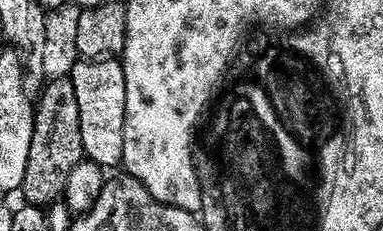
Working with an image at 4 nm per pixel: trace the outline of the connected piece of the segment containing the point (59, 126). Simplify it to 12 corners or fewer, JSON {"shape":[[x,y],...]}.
{"shape":[[69,76],[47,79],[20,196],[46,206],[84,157]]}

